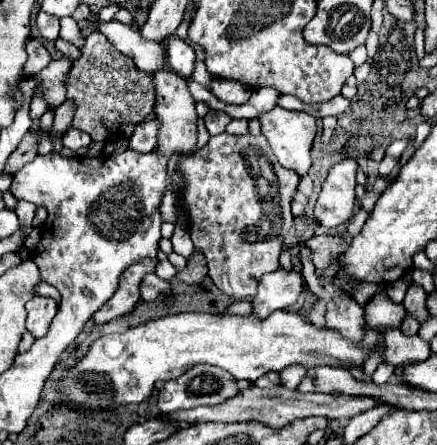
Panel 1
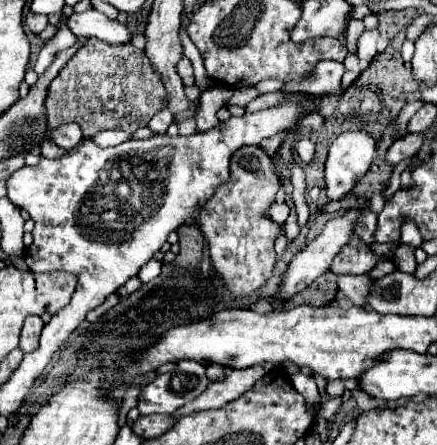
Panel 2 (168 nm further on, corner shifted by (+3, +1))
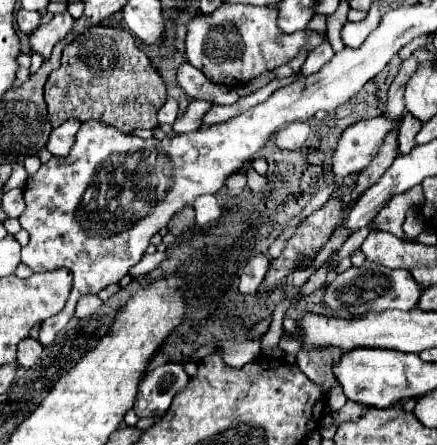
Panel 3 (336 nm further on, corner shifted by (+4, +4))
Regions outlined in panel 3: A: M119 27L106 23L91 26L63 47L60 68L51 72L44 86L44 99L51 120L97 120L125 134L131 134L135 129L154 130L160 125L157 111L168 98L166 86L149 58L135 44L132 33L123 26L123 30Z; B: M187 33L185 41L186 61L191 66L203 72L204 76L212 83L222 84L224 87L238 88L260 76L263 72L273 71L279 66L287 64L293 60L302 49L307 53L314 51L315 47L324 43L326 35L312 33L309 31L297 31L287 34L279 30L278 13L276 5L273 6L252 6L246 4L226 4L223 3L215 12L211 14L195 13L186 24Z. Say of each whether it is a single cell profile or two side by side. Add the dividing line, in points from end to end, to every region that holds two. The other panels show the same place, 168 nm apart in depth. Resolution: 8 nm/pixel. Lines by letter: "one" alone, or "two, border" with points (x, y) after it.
A: one
B: one

